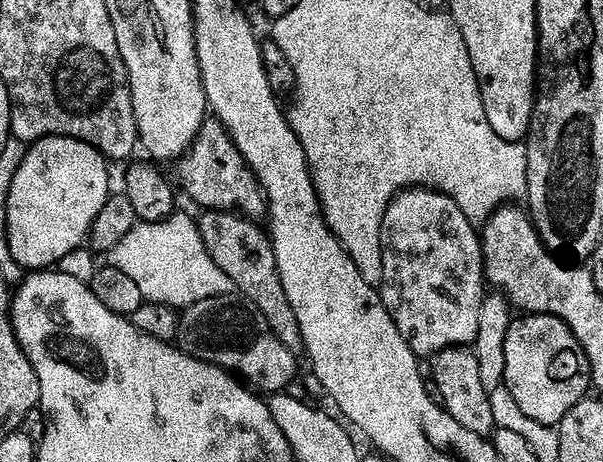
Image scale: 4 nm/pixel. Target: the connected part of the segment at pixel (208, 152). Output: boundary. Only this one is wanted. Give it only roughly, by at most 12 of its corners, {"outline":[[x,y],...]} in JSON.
{"outline":[[205,118],[174,169],[205,211],[260,220],[268,200],[228,130]]}

